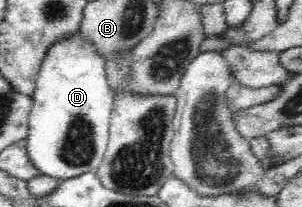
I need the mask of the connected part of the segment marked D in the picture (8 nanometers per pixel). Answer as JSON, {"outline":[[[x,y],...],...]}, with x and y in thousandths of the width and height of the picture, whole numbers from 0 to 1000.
{"outline":[[[262,164],[166,222],[109,459],[89,739],[129,841],[185,870],[318,831],[361,686],[377,449],[354,386],[351,290]]]}

